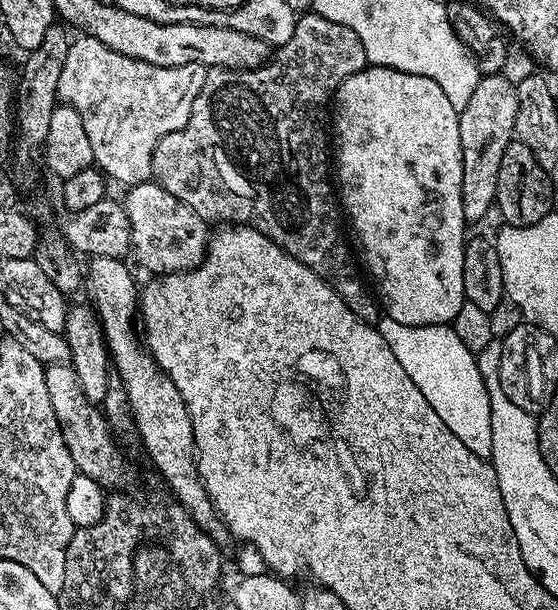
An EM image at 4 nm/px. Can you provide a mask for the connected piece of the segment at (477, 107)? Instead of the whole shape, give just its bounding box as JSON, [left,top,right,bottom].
[459,74,519,220]

